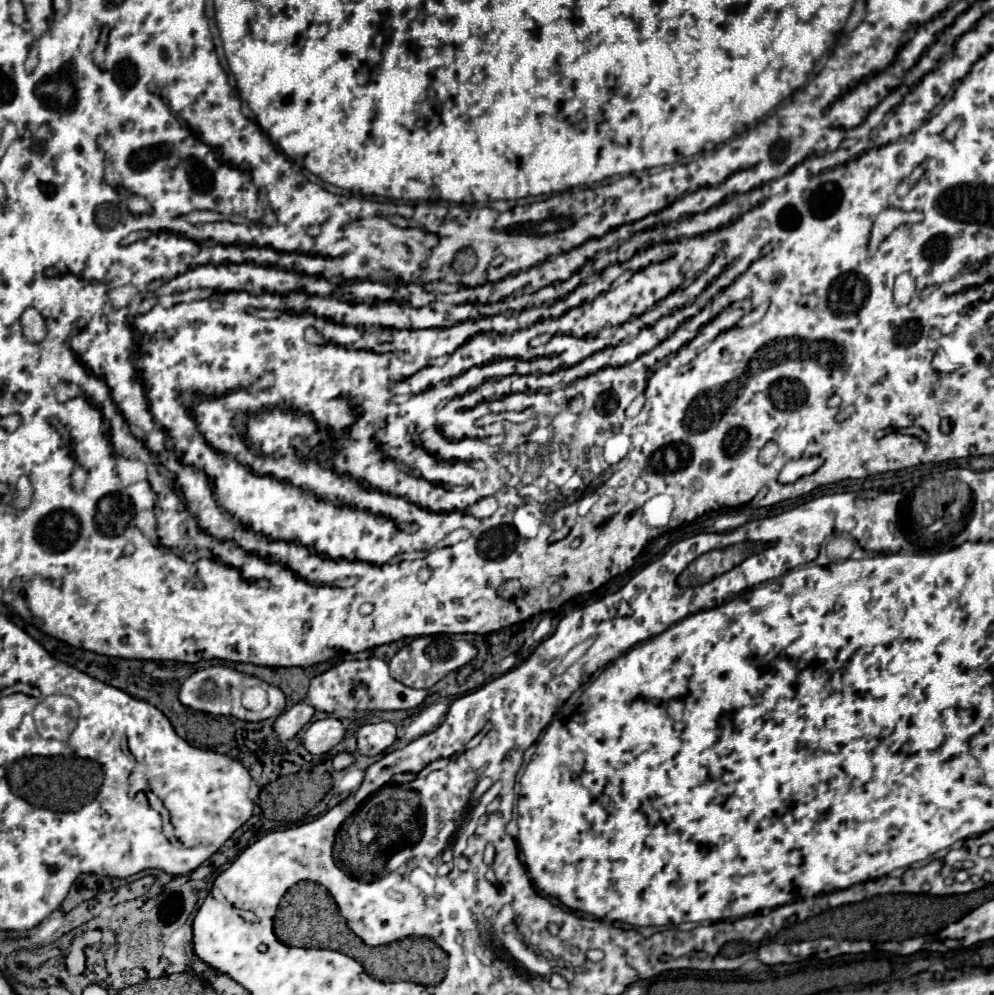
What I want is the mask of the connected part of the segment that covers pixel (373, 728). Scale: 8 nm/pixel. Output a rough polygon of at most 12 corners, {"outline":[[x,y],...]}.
{"outline":[[392,722],[364,724],[358,752],[382,754],[396,740]]}

